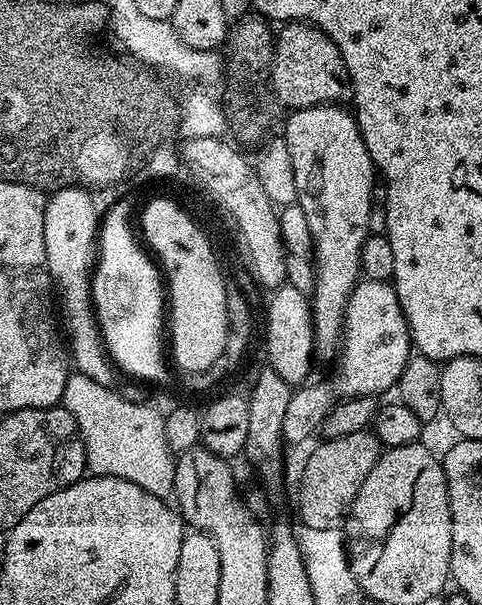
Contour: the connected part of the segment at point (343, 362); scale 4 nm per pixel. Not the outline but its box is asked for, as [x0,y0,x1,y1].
[283,278,413,444]

